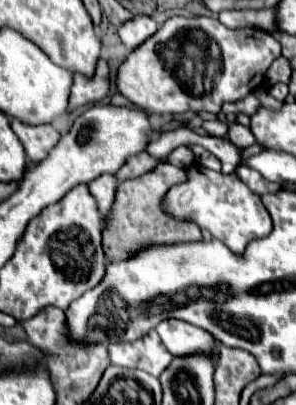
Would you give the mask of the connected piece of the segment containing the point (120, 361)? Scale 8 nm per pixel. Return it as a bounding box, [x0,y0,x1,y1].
[109,330,171,378]

